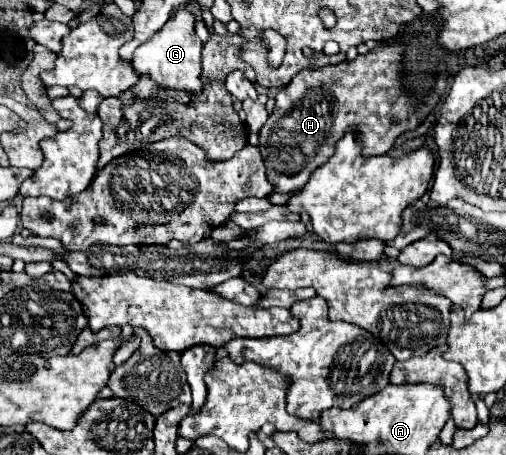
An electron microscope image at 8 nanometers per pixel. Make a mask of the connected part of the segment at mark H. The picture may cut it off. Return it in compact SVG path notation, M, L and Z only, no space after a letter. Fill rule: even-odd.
M386 46L370 50L364 56L356 56L352 62L302 70L296 74L276 96L276 108L282 108L280 128L264 124L258 134L258 148L266 162L266 176L274 186L274 192L292 194L302 190L312 172L332 156L334 144L348 130L356 132L356 140L362 144L362 156L386 154L402 132L414 130L420 120L432 112L446 90L444 78L448 72L440 66L438 82L430 96L420 108L414 108L416 102L404 90L400 70L402 46Z

